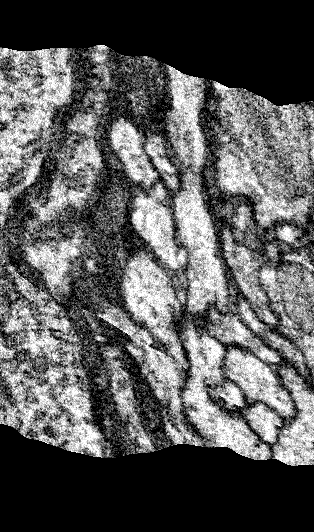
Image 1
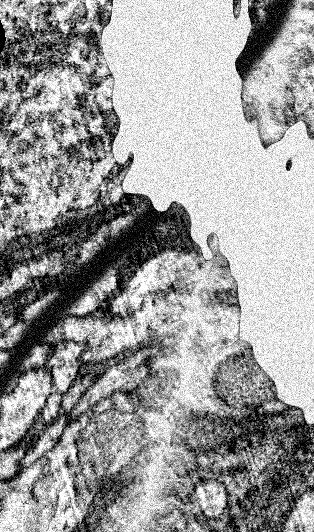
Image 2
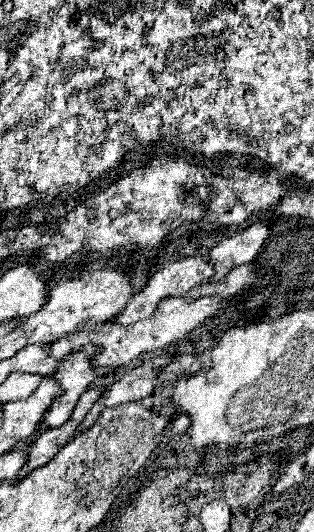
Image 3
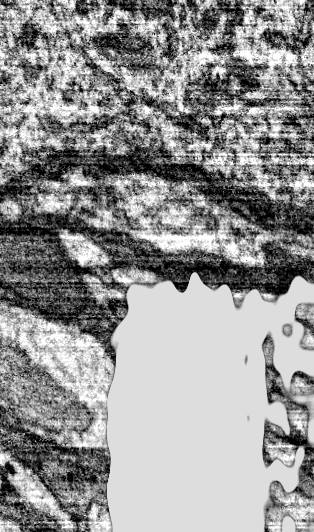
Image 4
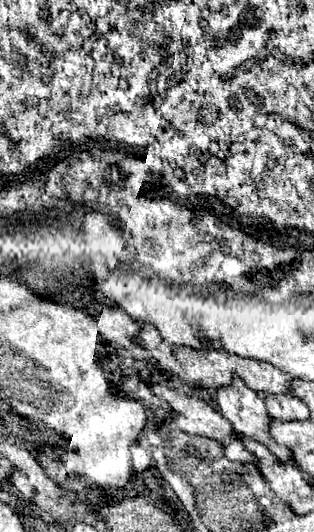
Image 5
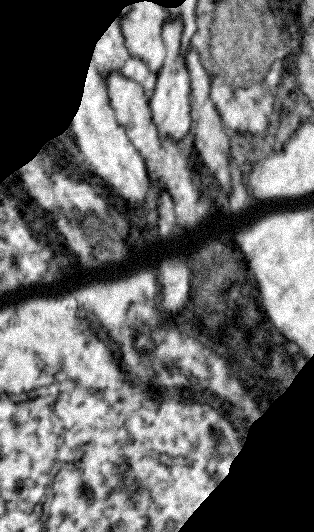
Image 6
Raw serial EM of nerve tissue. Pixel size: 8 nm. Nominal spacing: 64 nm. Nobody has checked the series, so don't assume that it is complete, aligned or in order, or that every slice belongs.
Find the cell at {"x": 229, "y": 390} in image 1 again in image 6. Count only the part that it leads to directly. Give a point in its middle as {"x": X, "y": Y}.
{"x": 136, "y": 70}

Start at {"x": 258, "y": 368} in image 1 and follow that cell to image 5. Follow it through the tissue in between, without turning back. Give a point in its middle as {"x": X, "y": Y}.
{"x": 309, "y": 445}

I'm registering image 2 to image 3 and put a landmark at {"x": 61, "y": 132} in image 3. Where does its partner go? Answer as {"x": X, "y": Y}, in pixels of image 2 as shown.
{"x": 80, "y": 158}

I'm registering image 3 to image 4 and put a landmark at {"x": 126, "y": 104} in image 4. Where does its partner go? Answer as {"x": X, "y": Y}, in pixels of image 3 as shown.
{"x": 187, "y": 104}

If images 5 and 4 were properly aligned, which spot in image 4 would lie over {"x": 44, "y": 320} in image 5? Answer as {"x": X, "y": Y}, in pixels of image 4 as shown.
{"x": 51, "y": 339}

